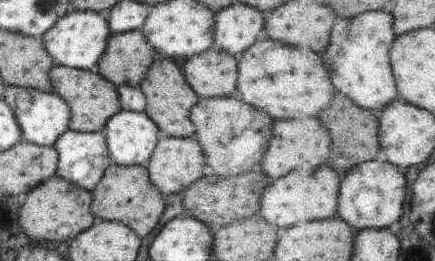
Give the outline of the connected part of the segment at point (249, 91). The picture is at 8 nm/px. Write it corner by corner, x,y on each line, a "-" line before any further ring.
276,41
252,43
250,49
240,55
236,89
236,95
240,93
244,103
254,105
276,119
314,117
330,105
336,93
330,73
314,51
294,49

